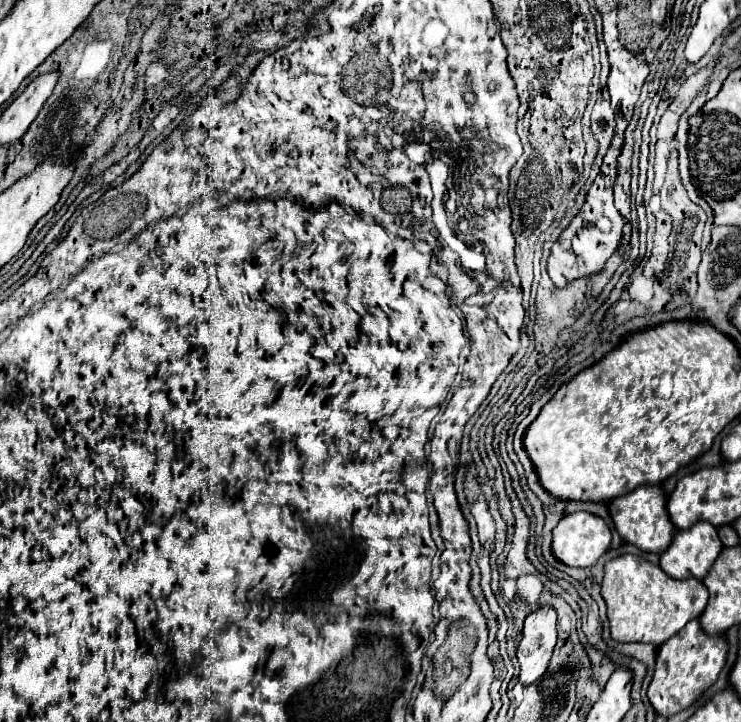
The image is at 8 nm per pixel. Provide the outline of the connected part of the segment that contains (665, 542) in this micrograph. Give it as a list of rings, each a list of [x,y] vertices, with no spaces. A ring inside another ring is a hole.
[[[643,485],[619,499],[613,499],[611,503],[609,503],[609,513],[613,517],[615,529],[627,543],[631,543],[643,551],[651,551],[651,553],[667,551],[667,547],[671,545],[673,533],[675,533],[675,525],[671,523],[669,515],[667,515],[667,509],[665,509],[667,499],[665,499],[665,493],[661,491],[661,487]],[[611,503],[613,503],[613,509],[611,509]]]

